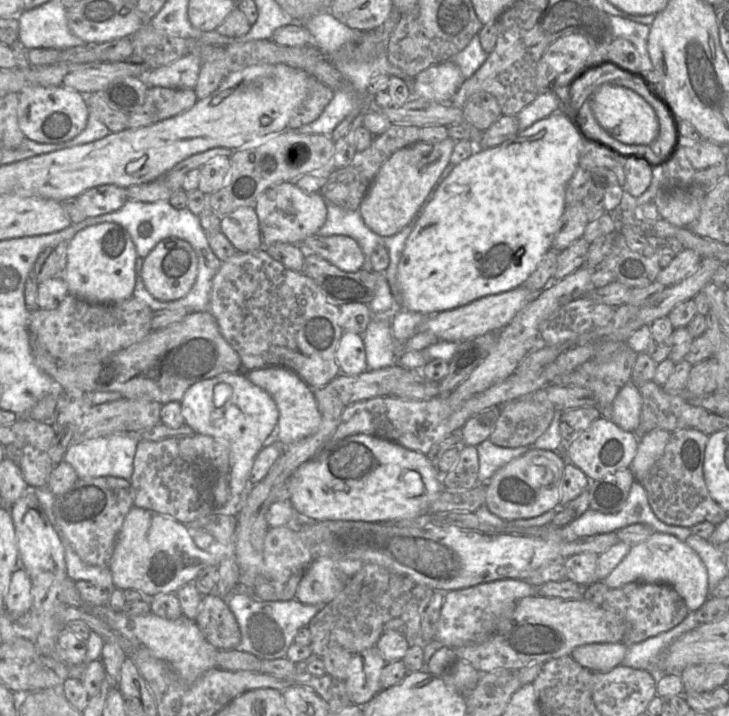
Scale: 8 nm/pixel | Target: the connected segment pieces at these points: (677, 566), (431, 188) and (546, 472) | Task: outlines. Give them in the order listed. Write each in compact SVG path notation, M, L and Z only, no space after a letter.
M654 532L647 540L633 545L602 582L609 589L632 582L664 583L677 592L689 612L700 609L709 598L707 571L700 557L685 542L660 532Z
M449 137L437 143L418 141L393 153L379 169L360 204L358 211L364 223L380 236L392 236L408 225L434 194L455 143Z
M532 449L510 460L488 480L485 506L505 520L531 519L559 509L560 486L567 460L557 451Z

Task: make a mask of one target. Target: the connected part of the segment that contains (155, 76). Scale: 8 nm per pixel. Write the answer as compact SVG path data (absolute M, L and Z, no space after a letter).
M189 53L169 65L149 69L138 78L148 87L194 89L201 64L199 55Z

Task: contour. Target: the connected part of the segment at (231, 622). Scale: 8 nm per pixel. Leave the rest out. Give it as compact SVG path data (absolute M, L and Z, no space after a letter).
M215 594L204 596L195 624L205 640L217 650L238 649L241 641L239 626L222 598Z

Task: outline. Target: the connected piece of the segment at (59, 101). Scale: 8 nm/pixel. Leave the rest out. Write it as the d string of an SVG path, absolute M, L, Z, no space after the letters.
M28 86L18 93L17 119L24 136L37 143L58 144L79 135L86 127L89 109L86 97L64 87Z

